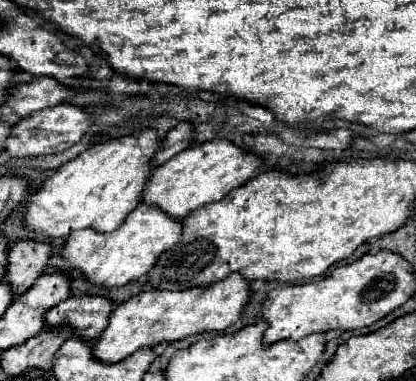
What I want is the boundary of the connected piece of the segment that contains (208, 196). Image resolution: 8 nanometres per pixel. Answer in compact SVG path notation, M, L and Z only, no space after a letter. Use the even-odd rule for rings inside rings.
M213 140L201 146L195 144L151 172L141 194L141 204L159 208L169 216L175 216L175 220L181 220L191 210L225 198L233 188L239 188L251 180L261 170L261 166L263 160L259 156L245 154L229 140Z

